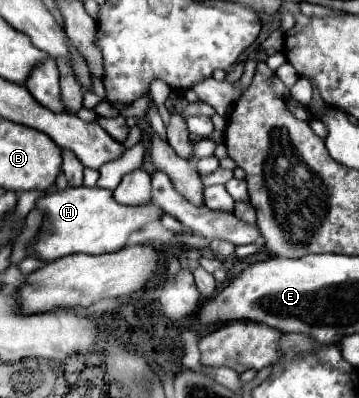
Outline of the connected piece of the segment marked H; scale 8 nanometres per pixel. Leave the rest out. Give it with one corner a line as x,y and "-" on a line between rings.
66,187
64,191
54,191
42,199
38,199
36,203
38,209
46,211
46,235
34,245
34,255
44,259
44,261
54,261
60,259
64,255
74,255
74,253
112,253
122,249
128,243
128,237
136,231
140,231
146,223
150,221
158,221
164,211
156,205
156,203
146,203
140,207
124,207
120,203
114,201
112,191
108,189
100,189
100,187

